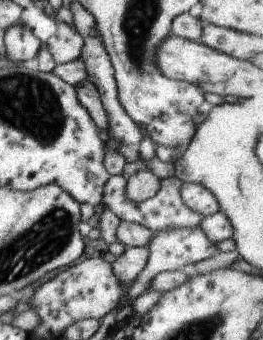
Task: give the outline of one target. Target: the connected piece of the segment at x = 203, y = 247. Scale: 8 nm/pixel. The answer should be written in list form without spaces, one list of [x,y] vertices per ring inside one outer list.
[[[199,225],[192,227],[169,227],[153,232],[152,237],[146,244],[148,248],[148,259],[145,268],[136,276],[133,282],[133,288],[130,290],[132,297],[141,294],[148,288],[150,278],[163,271],[181,271],[190,272],[193,264],[205,258],[211,258],[219,253],[215,243],[211,242]]]

